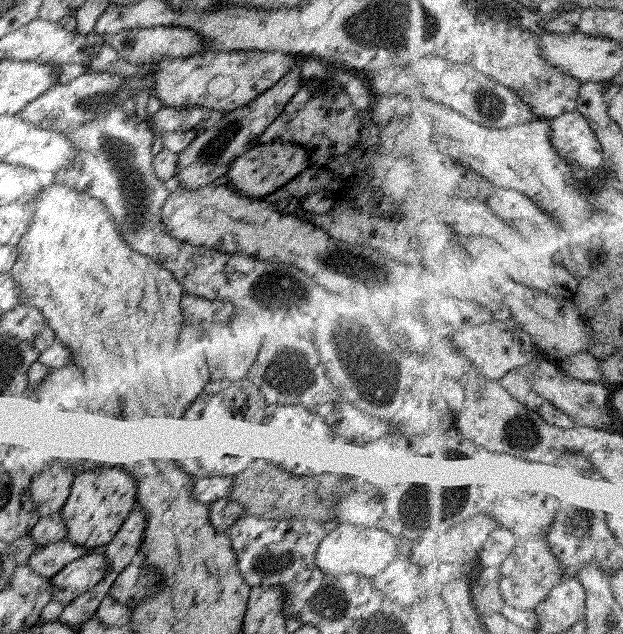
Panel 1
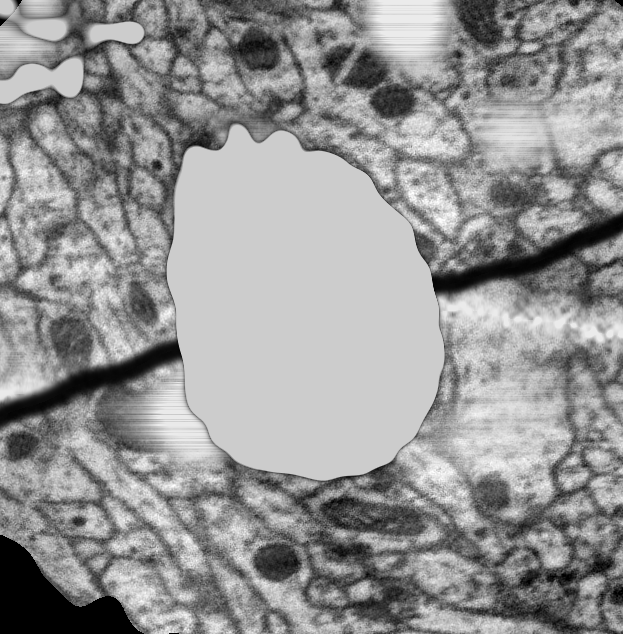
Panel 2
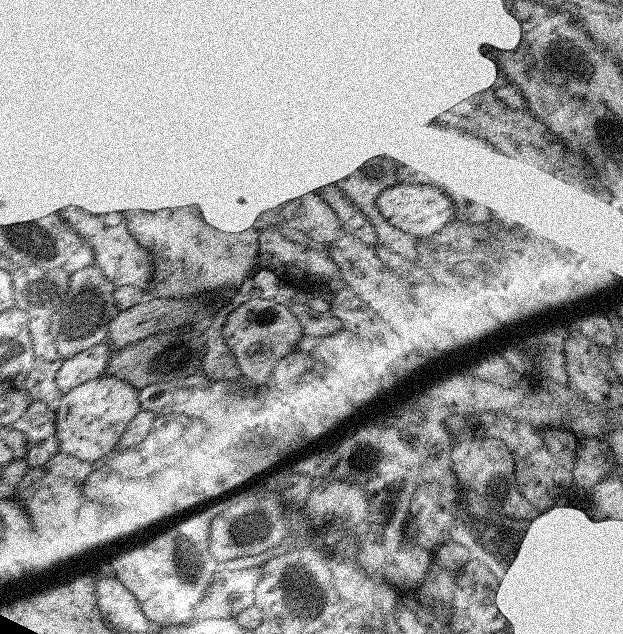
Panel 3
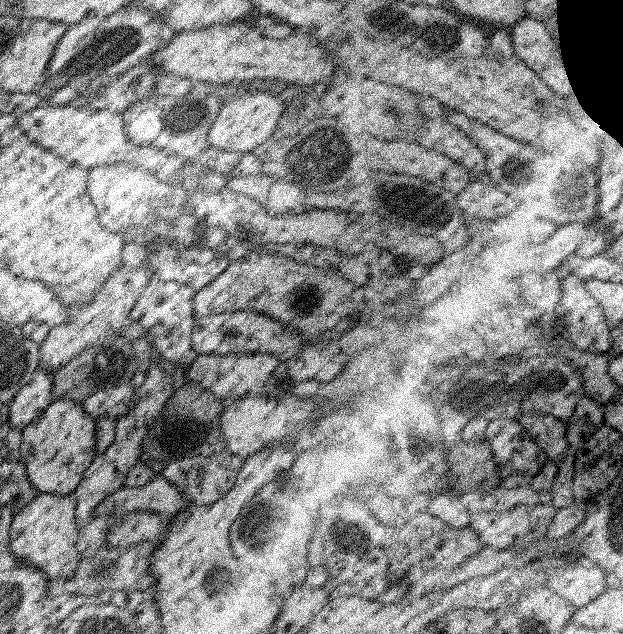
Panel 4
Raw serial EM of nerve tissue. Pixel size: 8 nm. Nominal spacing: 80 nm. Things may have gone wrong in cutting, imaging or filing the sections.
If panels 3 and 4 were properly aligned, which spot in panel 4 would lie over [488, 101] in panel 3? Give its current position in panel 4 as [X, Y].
[260, 42]

